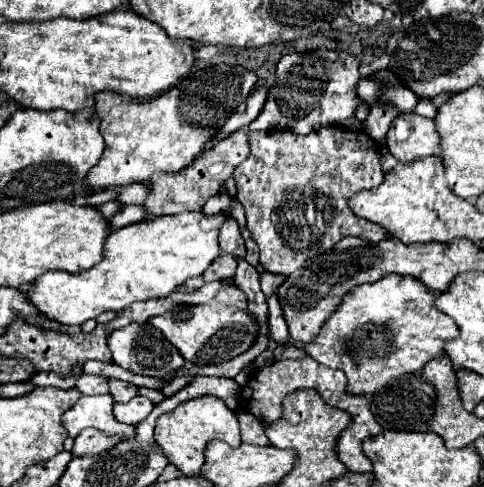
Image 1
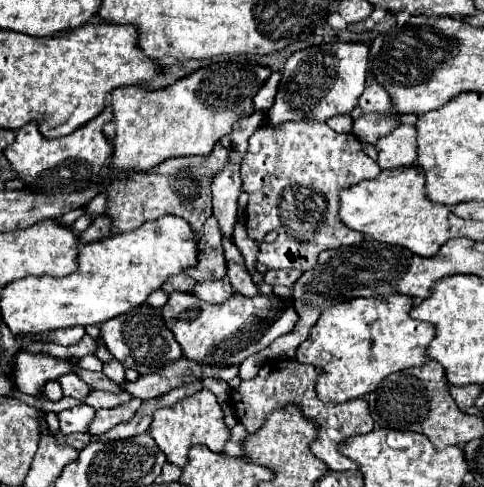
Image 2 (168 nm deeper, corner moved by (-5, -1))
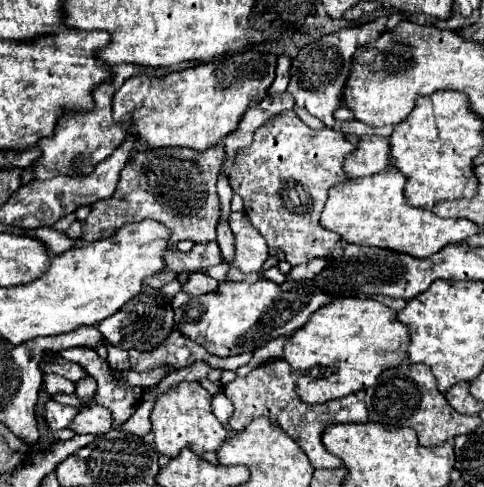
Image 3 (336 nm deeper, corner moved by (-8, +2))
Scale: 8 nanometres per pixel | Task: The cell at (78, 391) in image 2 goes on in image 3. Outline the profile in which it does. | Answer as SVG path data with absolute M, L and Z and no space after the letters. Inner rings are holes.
M48 374L42 378L42 388L48 392L48 396L54 396L54 394L74 394L76 386L74 382L66 380L64 376L58 376L58 374Z

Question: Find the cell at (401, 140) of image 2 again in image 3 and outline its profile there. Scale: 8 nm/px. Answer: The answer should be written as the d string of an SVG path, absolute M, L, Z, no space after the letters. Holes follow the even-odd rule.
M362 136L356 144L356 152L344 160L344 172L348 178L372 176L390 166L388 156L388 138L380 136Z

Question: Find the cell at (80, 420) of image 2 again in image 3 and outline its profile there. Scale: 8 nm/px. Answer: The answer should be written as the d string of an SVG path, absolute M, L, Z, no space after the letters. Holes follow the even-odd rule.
M48 400L48 404L44 404L44 420L48 420L48 428L52 428L52 430L70 426L70 422L74 420L76 414L78 414L76 408L62 406L54 400Z

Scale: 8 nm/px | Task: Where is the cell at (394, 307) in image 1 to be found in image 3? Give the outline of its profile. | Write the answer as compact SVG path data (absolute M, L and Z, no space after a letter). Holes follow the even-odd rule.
M338 298L316 310L312 320L288 338L282 360L290 364L294 374L314 366L328 368L328 376L322 378L296 378L300 400L322 404L374 386L382 370L394 368L406 360L408 342L408 328L396 320L396 312L392 308L372 298Z

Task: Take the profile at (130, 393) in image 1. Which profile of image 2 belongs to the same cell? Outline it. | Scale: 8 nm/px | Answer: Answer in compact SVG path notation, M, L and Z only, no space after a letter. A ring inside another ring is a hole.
M75 369L75 373L85 381L89 383L93 389L103 389L103 391L111 391L115 395L119 395L123 389L119 387L119 383L111 381L105 373L97 373L97 371L83 371L83 369Z

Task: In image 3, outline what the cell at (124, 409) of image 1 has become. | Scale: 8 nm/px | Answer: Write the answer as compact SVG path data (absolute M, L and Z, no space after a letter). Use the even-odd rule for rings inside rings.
M86 406L68 428L76 434L106 434L112 428L112 416L104 406Z

